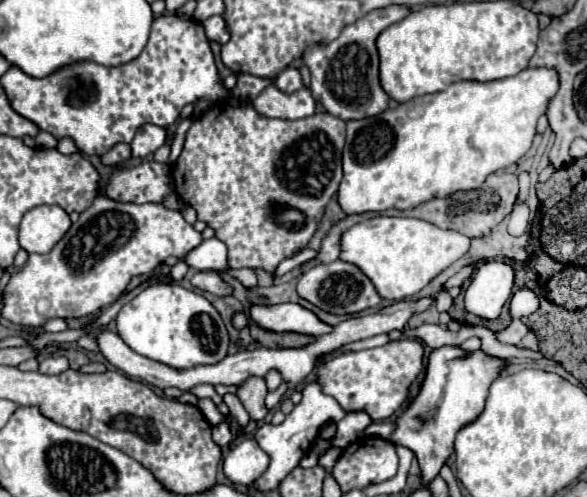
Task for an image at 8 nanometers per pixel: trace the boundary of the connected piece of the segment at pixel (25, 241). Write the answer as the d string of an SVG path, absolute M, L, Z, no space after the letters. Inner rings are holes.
M58 205L30 209L20 223L20 247L28 253L48 253L70 229L68 213Z

